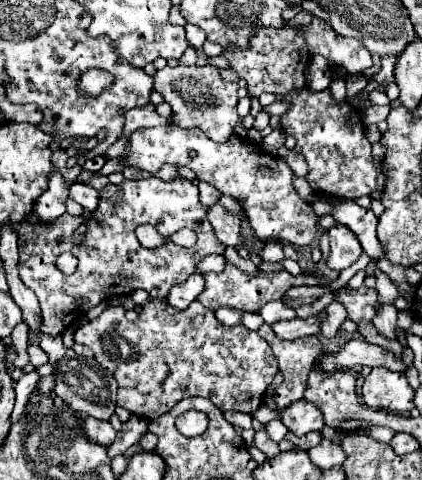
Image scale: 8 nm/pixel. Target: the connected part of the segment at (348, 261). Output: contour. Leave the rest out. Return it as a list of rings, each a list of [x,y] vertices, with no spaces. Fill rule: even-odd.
[[[338,224],[328,230],[328,238],[330,238],[330,254],[326,258],[328,268],[340,272],[360,258],[362,246],[354,232],[350,232],[350,228]]]

